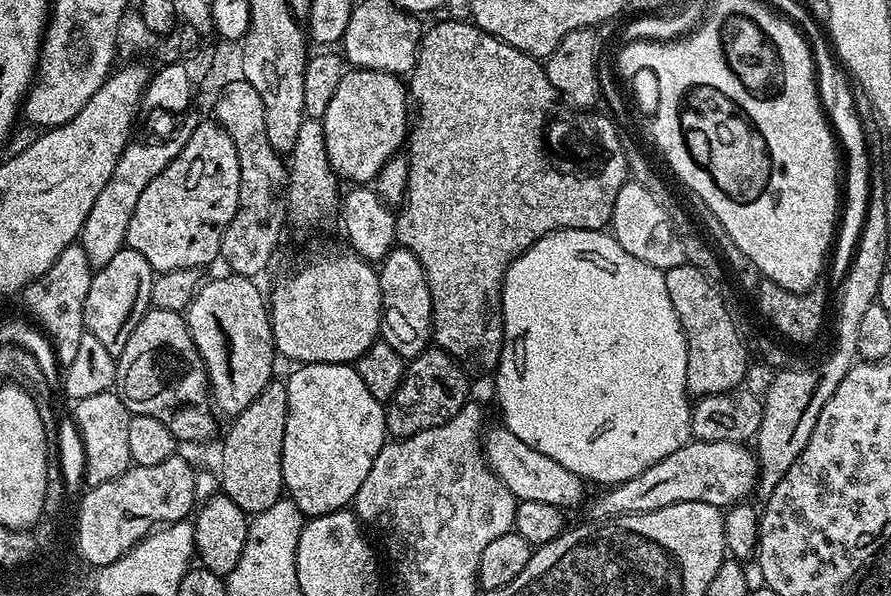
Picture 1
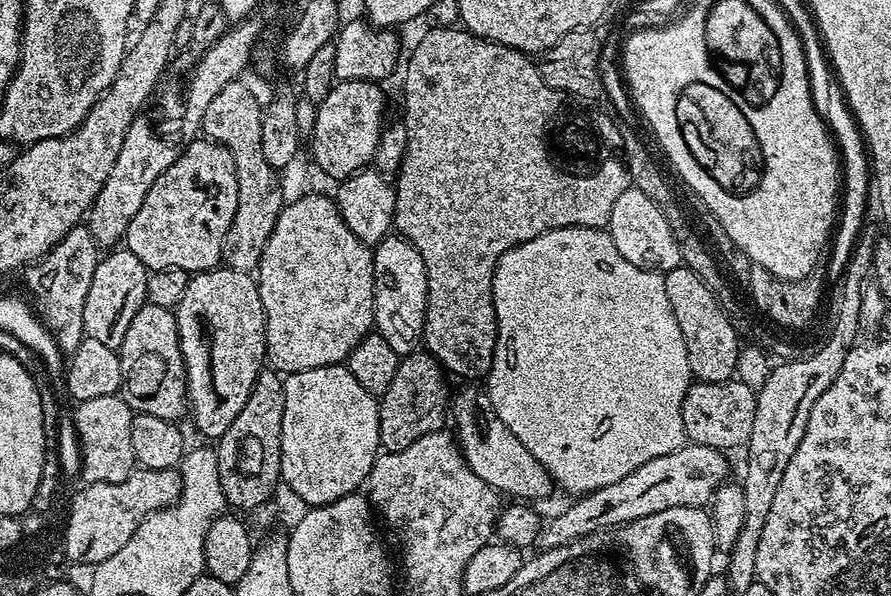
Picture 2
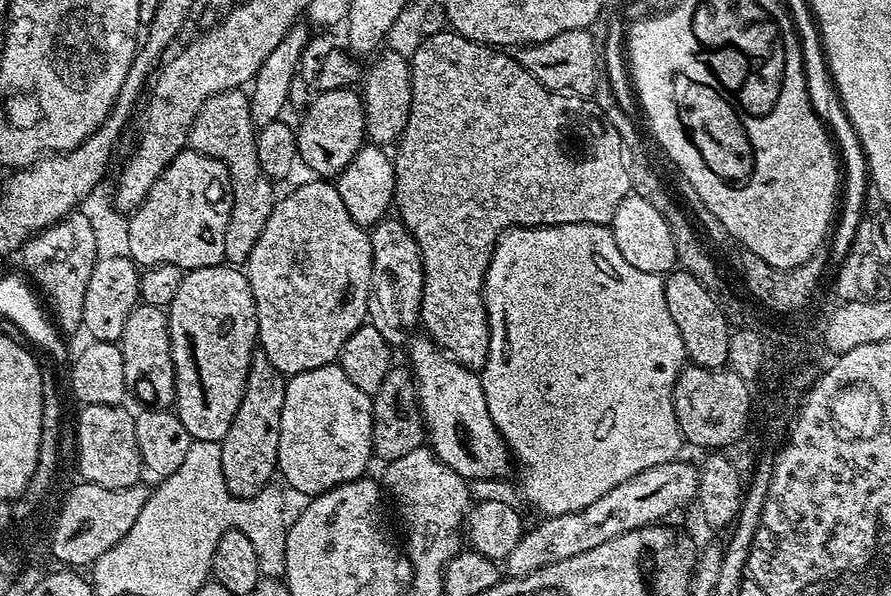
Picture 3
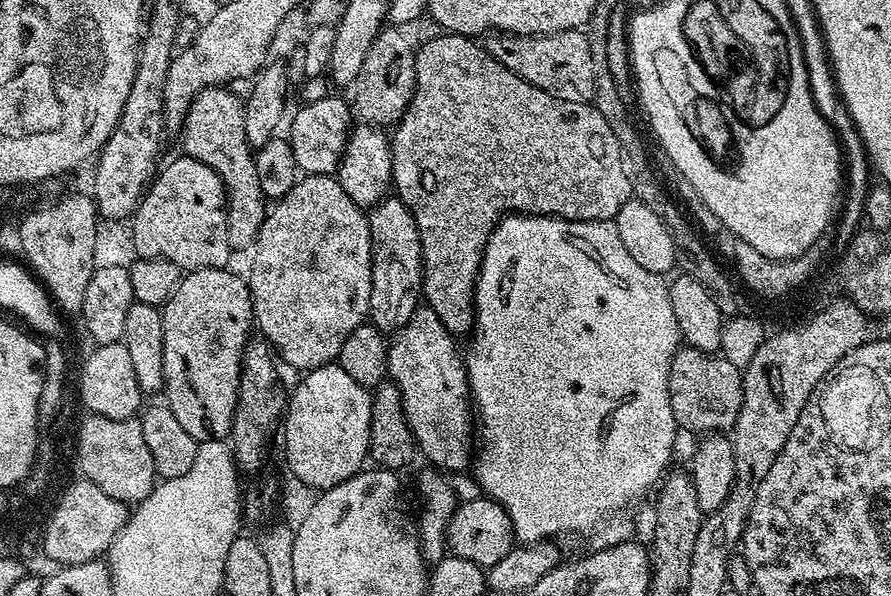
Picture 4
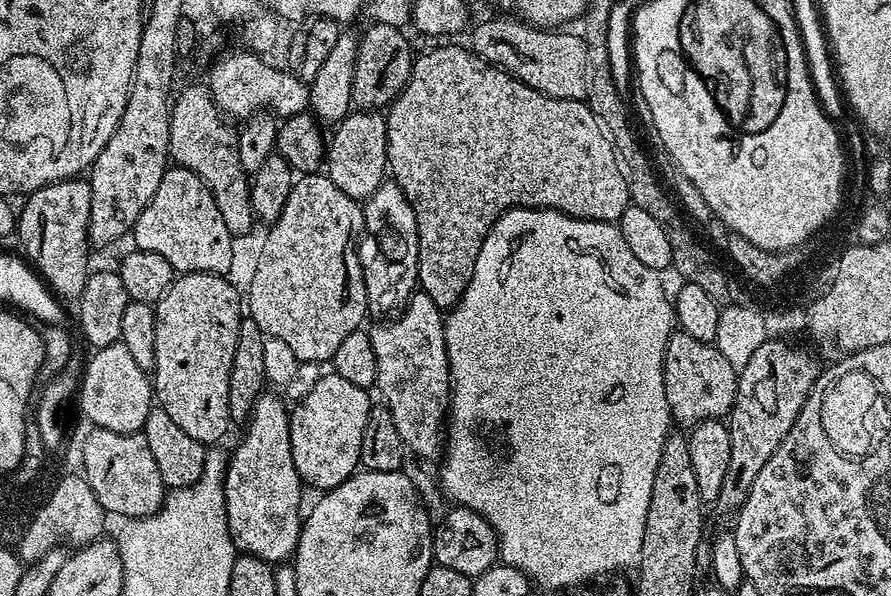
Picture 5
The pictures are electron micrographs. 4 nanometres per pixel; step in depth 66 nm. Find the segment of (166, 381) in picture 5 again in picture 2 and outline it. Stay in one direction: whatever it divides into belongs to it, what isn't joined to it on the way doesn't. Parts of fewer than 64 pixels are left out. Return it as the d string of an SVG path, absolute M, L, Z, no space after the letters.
M227 266L195 273L189 279L180 303L176 305L174 315L188 374L190 417L202 435L219 438L228 429L230 422L238 418L242 406L246 406L246 398L250 398L250 390L266 364L268 343L260 286L249 273Z

